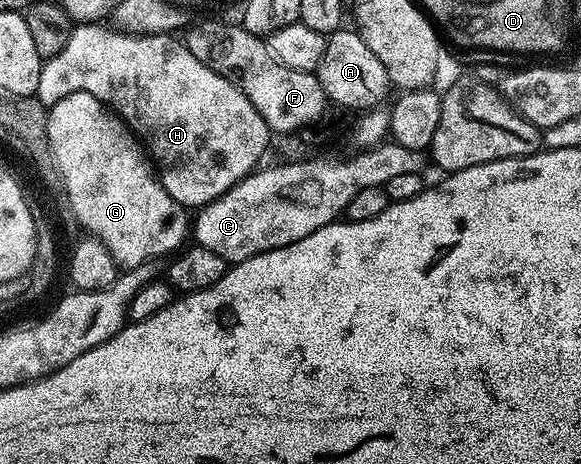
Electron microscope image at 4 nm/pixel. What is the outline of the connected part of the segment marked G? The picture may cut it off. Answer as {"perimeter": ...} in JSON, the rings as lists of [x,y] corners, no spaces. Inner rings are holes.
{"perimeter":[[[73,92],[68,94],[68,98],[60,98],[60,102],[49,105],[46,119],[52,124],[51,140],[54,140],[58,161],[66,173],[70,197],[74,205],[79,207],[82,221],[98,232],[100,240],[108,246],[118,265],[126,270],[139,268],[141,264],[154,262],[157,256],[169,257],[177,253],[187,243],[185,242],[188,240],[187,209],[175,202],[168,194],[168,190],[164,190],[145,147],[126,127],[121,116],[114,115],[92,94]]]}

